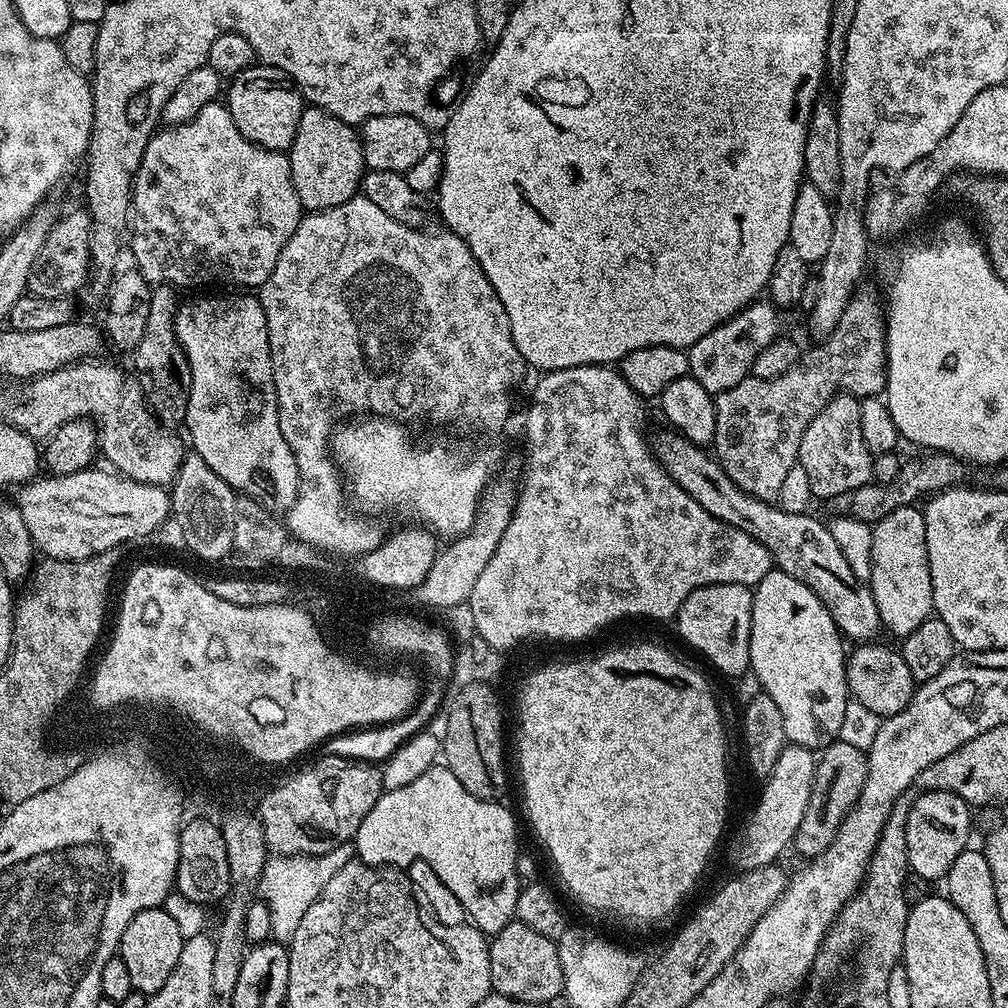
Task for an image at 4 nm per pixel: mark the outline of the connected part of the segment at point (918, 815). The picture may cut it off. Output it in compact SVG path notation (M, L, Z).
M937 788L932 792L921 791L919 795L916 801L911 801L908 821L904 824L908 866L924 880L943 881L950 866L954 866L954 858L969 847L968 835L972 832L970 806L958 794Z

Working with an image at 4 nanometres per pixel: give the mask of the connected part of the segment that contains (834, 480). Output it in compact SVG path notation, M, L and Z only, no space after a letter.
M838 394L824 409L806 426L806 434L802 434L799 464L810 478L810 490L813 497L827 502L834 494L846 494L846 490L858 490L858 486L866 486L872 480L872 462L874 453L866 446L866 438L862 438L861 397L851 394Z

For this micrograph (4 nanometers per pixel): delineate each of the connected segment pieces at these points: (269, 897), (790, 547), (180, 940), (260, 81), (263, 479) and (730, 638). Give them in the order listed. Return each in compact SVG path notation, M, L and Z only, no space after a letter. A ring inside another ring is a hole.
M339 844L337 848L331 848L322 856L310 856L307 854L276 854L267 861L264 872L260 876L258 892L261 892L263 903L270 910L270 922L272 923L272 936L281 941L291 941L294 930L302 922L302 914L310 910L310 906L318 898L318 894L346 866L346 862L354 859L354 852L348 844Z
M667 431L661 434L654 454L662 454L661 464L670 464L668 473L686 494L690 494L706 514L750 534L766 546L775 567L805 584L820 599L822 606L826 606L830 618L834 618L836 627L849 641L875 641L876 635L882 632L882 625L872 589L865 581L854 578L854 570L850 570L850 562L846 562L842 550L838 550L838 542L834 542L828 524L815 520L808 512L787 512L775 503L746 494L732 481L730 474L726 474L715 455L708 453L707 456L701 445L690 443L675 431Z
M163 907L147 908L136 915L126 926L120 939L118 955L126 962L133 989L145 994L162 990L170 974L178 966L178 958L184 949L184 935Z
M267 66L247 68L245 72L239 72L237 76L231 77L229 84L232 85L228 88L226 107L229 114L234 118L234 126L238 126L240 133L250 143L256 144L260 148L269 148L271 152L287 153L296 137L300 115L304 113L306 107L306 100L301 89L285 73Z
M244 294L248 296L200 296L197 300L188 300L179 305L176 310L176 337L178 342L182 346L182 350L186 354L188 359L188 365L190 366L190 374L192 375L192 385L190 386L190 394L188 395L188 409L186 410L186 418L184 419L184 424L186 429L188 428L187 439L190 441L192 439L192 444L194 447L195 455L202 458L202 462L206 462L206 466L210 466L210 470L214 470L214 474L218 474L218 478L222 478L228 483L237 493L243 494L245 496L250 496L255 500L260 501L265 508L269 510L286 510L296 501L296 496L300 492L300 471L298 470L298 462L294 458L294 450L290 450L290 446L286 442L286 438L282 438L280 433L280 423L278 422L278 406L276 405L276 391L274 390L274 374L272 373L272 363L270 362L270 338L268 337L268 327L266 326L266 314L262 310L259 299L252 294Z
M707 584L684 600L678 613L680 636L697 648L714 667L730 678L750 668L750 630L752 629L752 592L743 584Z

